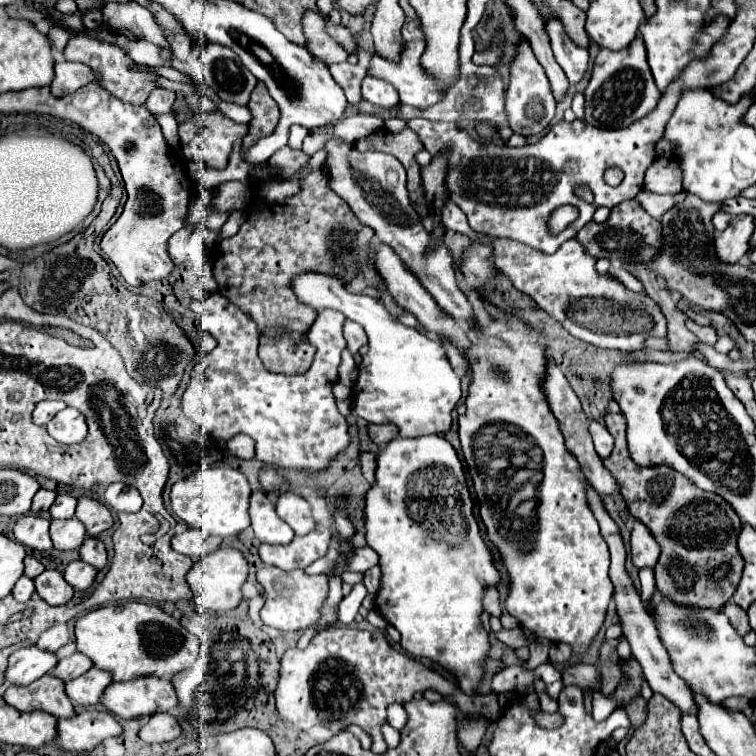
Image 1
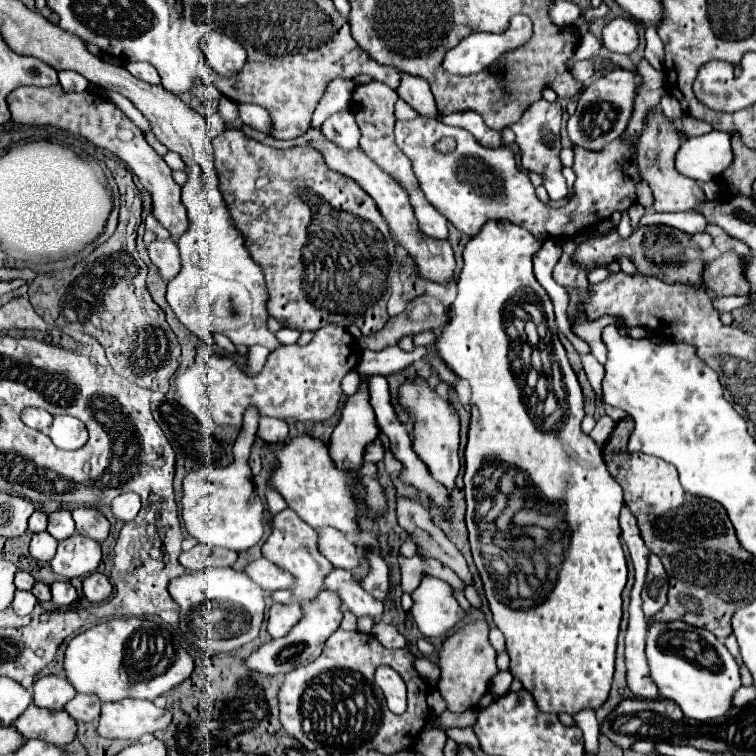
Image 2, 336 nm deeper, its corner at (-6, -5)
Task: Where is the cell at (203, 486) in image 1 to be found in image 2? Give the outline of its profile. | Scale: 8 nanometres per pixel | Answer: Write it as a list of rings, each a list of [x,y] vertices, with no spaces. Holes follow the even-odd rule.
[[[249,408],[245,414],[243,430],[235,442],[235,462],[227,468],[209,468],[201,466],[193,470],[183,480],[183,498],[181,498],[181,516],[187,532],[207,546],[229,548],[235,552],[243,552],[257,544],[263,536],[263,512],[265,506],[255,492],[253,474],[247,464],[251,446],[255,442],[259,414],[255,408]]]

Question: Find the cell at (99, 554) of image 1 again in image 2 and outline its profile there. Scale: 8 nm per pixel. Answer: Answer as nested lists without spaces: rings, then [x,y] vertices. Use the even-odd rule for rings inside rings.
[[[93,572],[91,576],[87,576],[83,580],[83,594],[87,596],[87,600],[91,602],[101,602],[101,600],[107,600],[109,594],[111,594],[111,582],[105,574],[101,572]]]

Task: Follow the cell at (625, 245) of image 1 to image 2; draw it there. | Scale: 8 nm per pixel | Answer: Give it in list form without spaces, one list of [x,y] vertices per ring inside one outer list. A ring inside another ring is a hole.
[[[573,240],[563,242],[563,256],[559,258],[559,262],[553,270],[553,278],[561,286],[587,288],[587,270],[579,268],[579,264],[571,264],[571,256],[575,254],[575,248],[577,248],[577,244]]]

